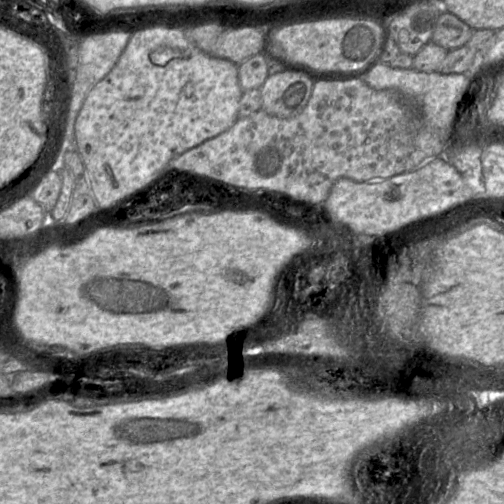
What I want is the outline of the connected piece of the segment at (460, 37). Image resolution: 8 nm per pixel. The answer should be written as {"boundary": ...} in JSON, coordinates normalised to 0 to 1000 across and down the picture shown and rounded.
{"boundary":[[[881,24],[869,36],[855,83],[895,101],[923,91],[938,69],[938,60],[897,26]]]}

